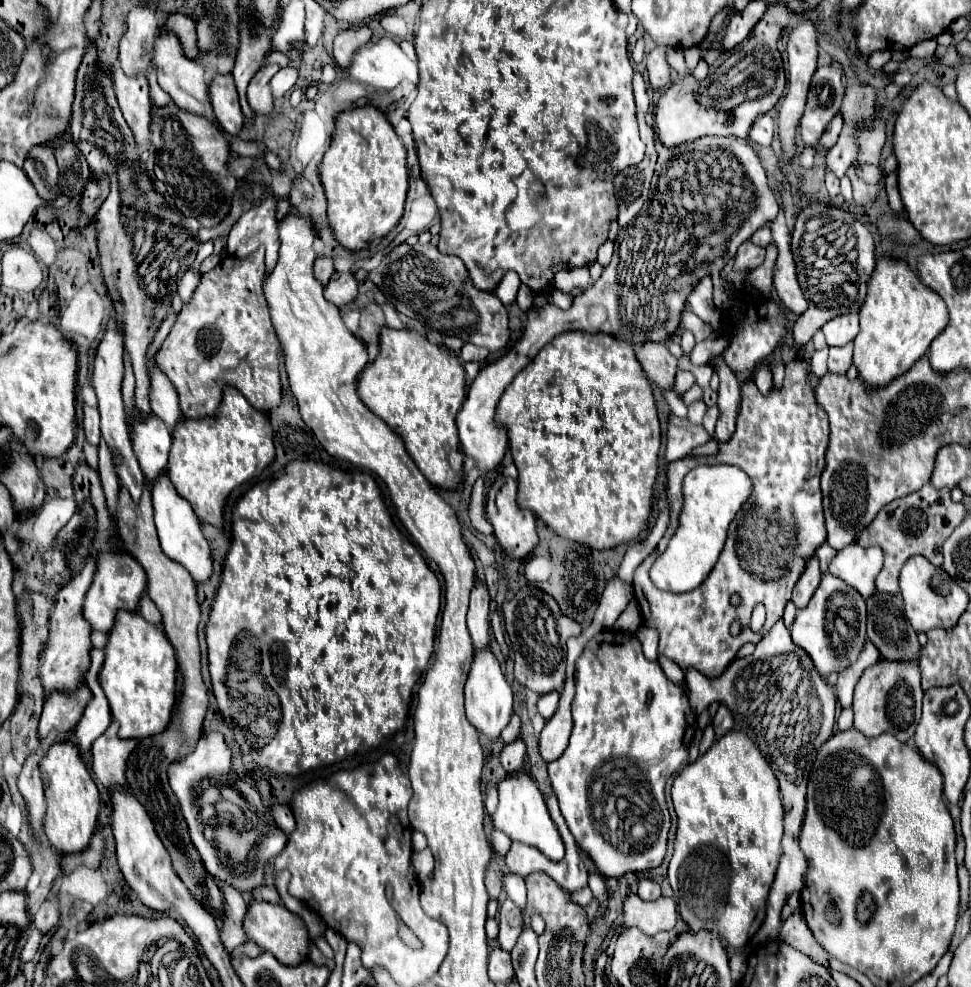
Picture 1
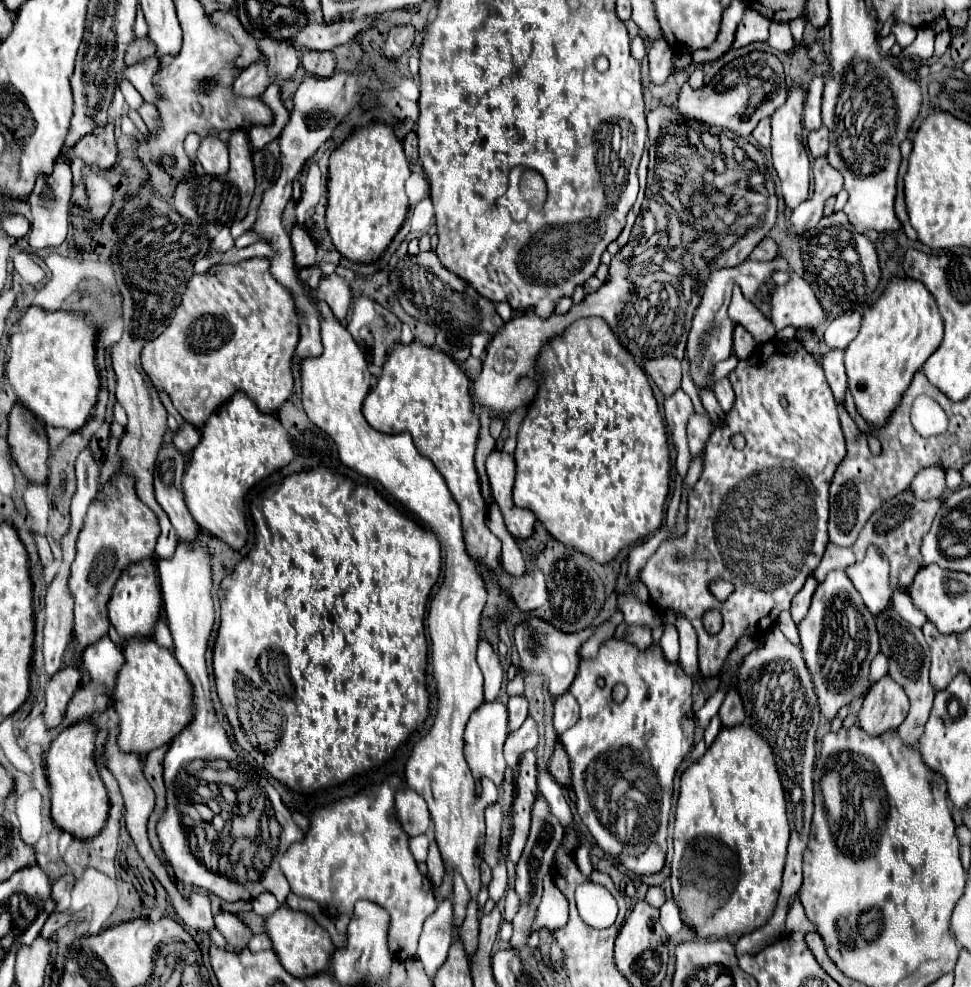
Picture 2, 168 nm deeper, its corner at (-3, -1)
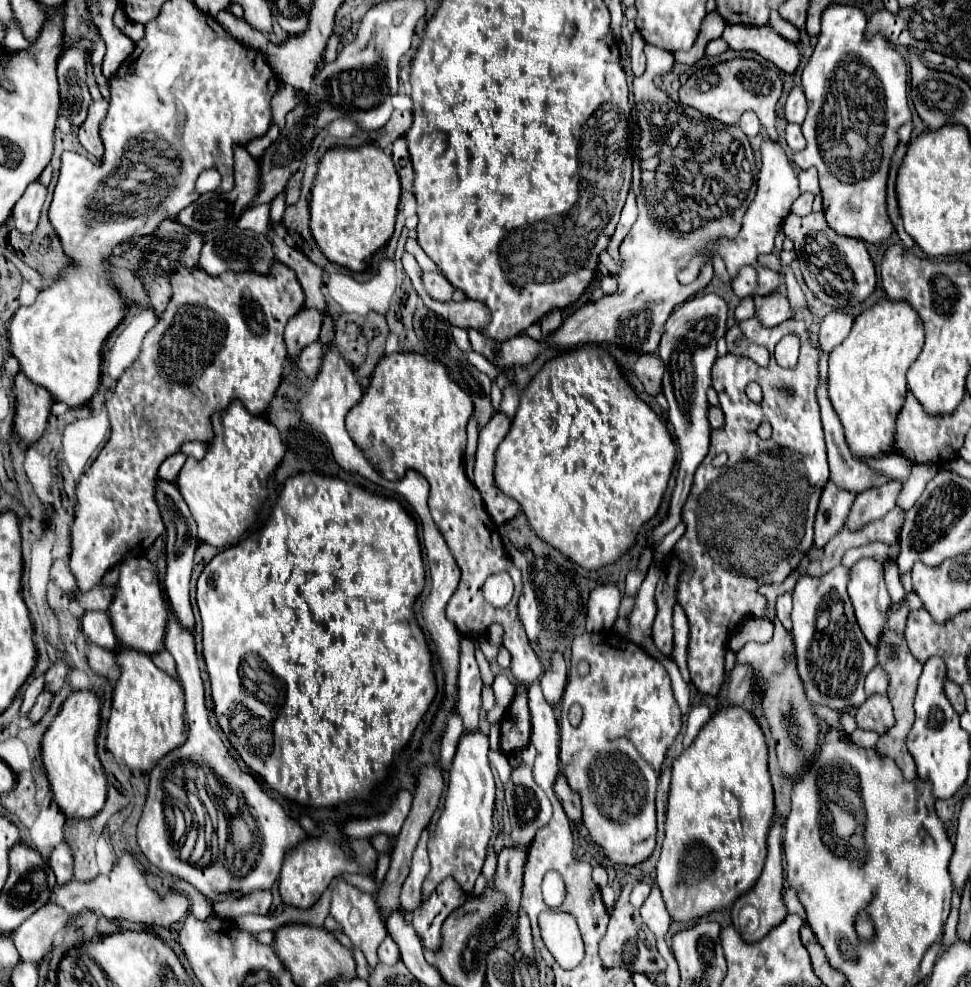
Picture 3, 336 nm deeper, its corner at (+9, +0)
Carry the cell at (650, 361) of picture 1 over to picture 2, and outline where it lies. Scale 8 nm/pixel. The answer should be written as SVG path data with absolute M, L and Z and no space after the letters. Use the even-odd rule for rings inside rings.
M660 357L644 363L644 371L652 377L656 387L668 397L680 389L682 381L682 363L676 357Z

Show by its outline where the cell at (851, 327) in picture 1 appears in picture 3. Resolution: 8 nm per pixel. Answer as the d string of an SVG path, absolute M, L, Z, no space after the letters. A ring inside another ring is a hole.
M830 312L828 316L824 316L824 320L820 322L820 334L818 334L820 350L828 354L832 348L842 344L850 334L852 322L854 318L846 312Z

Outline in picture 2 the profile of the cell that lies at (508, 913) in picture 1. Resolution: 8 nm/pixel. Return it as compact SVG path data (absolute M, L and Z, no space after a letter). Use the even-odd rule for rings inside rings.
M508 885L506 895L504 895L504 911L502 911L504 919L514 919L514 915L518 913L518 907L520 907L518 903L520 903L520 899L516 897L514 887L512 887L512 885Z

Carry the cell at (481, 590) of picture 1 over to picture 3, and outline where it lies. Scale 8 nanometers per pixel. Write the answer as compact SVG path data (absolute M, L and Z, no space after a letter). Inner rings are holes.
M470 639L460 640L460 716L464 718L464 732L478 728L482 688L480 668L474 658L474 646Z

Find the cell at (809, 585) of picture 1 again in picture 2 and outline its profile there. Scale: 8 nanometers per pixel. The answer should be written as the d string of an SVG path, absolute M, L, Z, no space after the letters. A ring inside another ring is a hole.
M810 575L810 577L806 579L804 587L802 587L802 589L796 593L796 597L792 599L790 613L792 613L794 623L800 623L800 621L806 617L806 613L808 613L808 609L810 609L810 599L812 599L812 595L814 595L816 585L818 585L818 581Z

